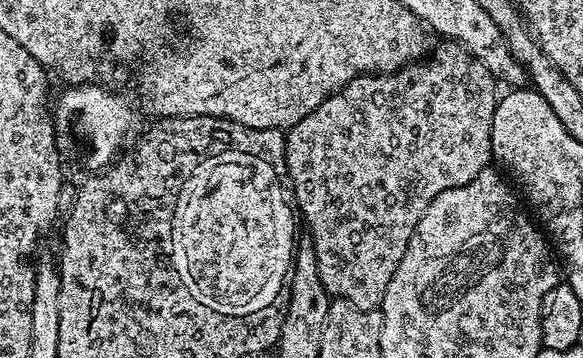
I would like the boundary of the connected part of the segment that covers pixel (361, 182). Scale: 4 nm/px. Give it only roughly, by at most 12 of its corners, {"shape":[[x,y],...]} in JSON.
{"shape":[[459,42],[285,133],[332,298],[379,309],[421,215],[493,161]]}

